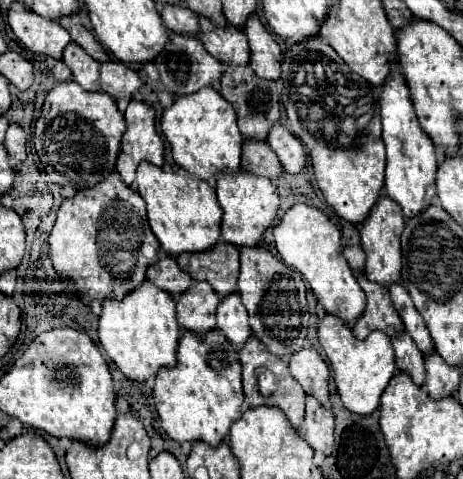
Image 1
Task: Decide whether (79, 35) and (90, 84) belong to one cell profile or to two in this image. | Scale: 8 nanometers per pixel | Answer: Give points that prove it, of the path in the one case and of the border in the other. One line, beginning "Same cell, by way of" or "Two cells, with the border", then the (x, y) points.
Two cells, with the border (71, 42), (77, 43), (94, 61), (98, 61), (101, 64)

